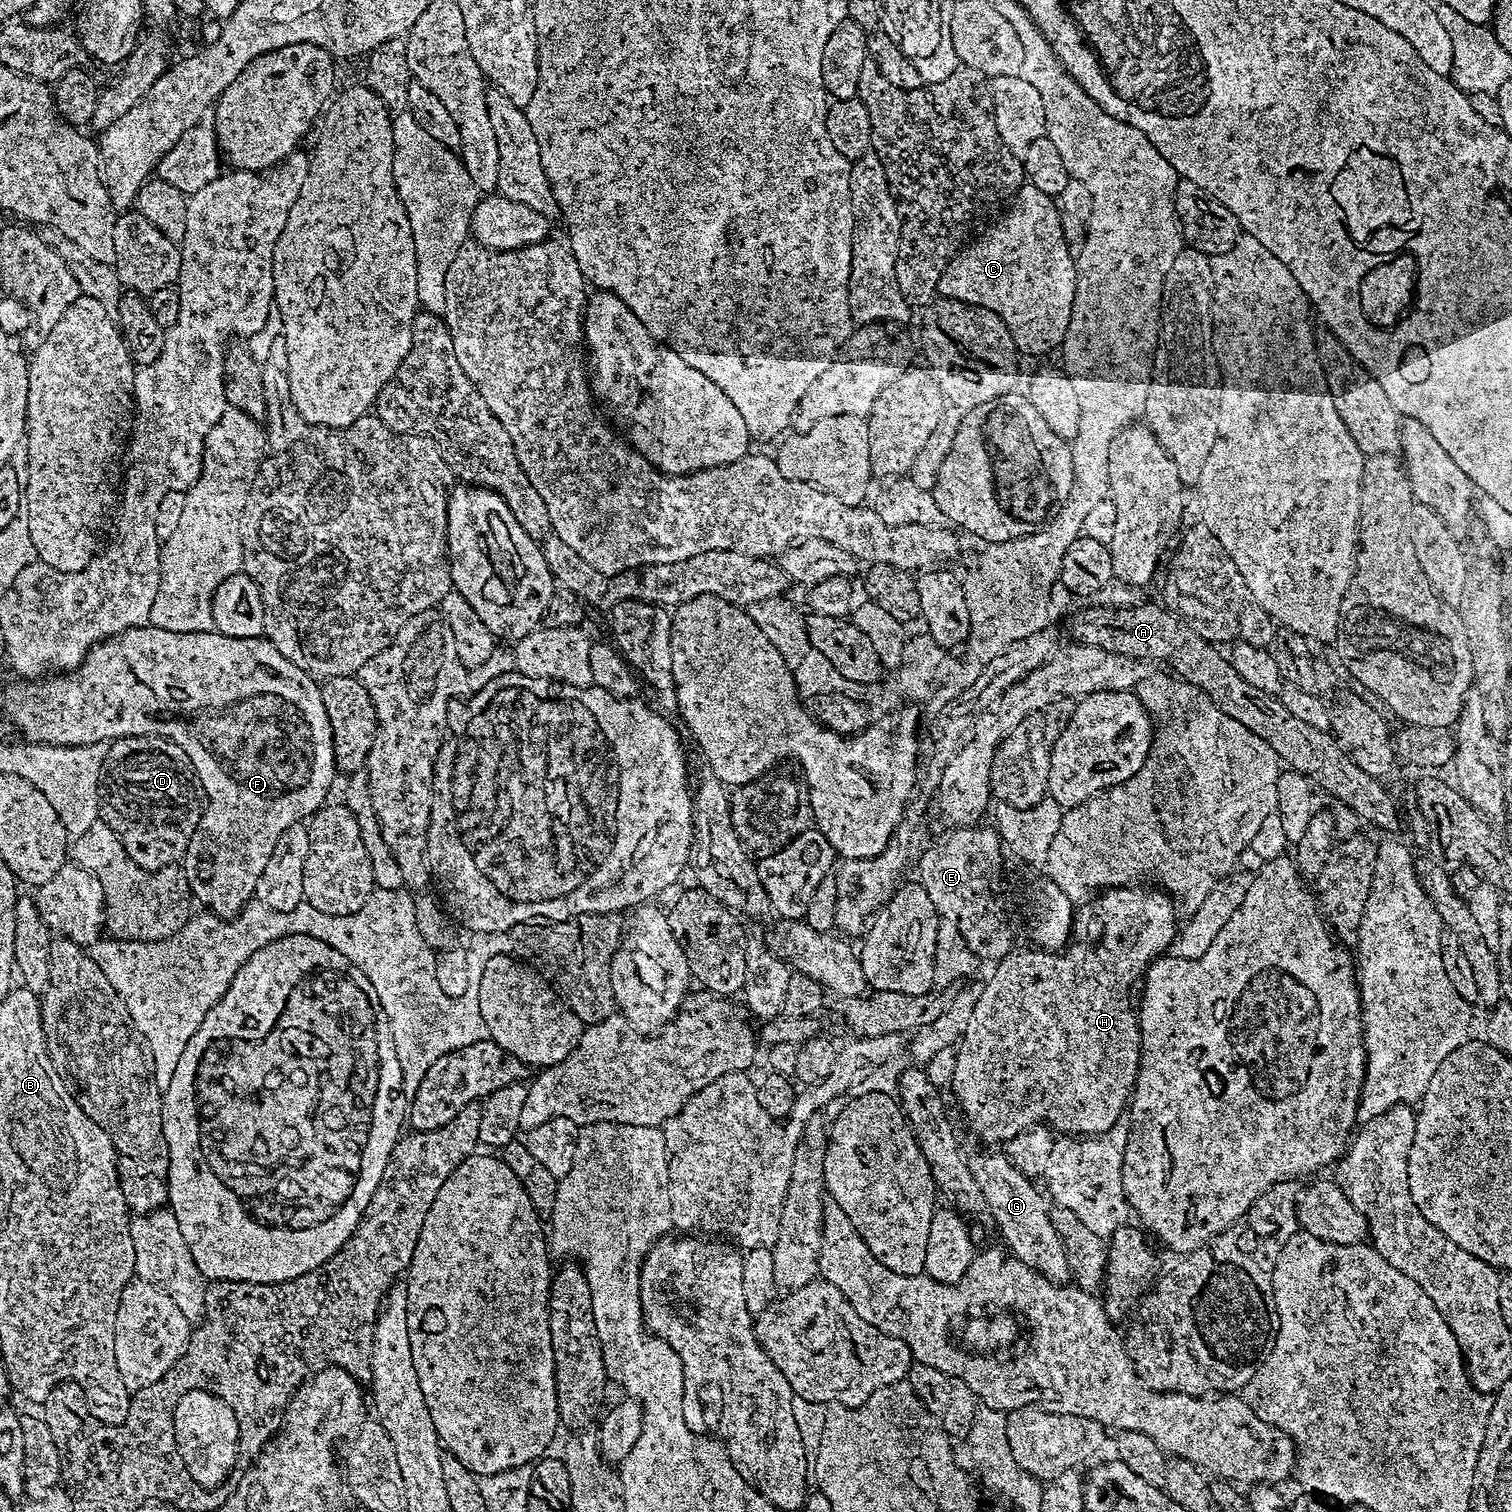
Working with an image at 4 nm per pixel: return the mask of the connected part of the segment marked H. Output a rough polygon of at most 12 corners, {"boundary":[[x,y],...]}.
{"boundary":[[1110,888],[1013,950],[952,1092],[985,1145],[1121,1123],[1163,891]]}

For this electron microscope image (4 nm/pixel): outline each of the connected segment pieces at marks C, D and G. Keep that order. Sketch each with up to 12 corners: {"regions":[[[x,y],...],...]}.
{"regions":[[[1012,220],[965,247],[943,298],[998,314],[1016,351],[1061,347],[1077,290],[1066,232]],[[186,750],[105,751],[100,815],[139,868],[179,865],[206,792]],[[1000,1150],[968,1156],[1012,1256],[1071,1281],[1047,1199]]]}

